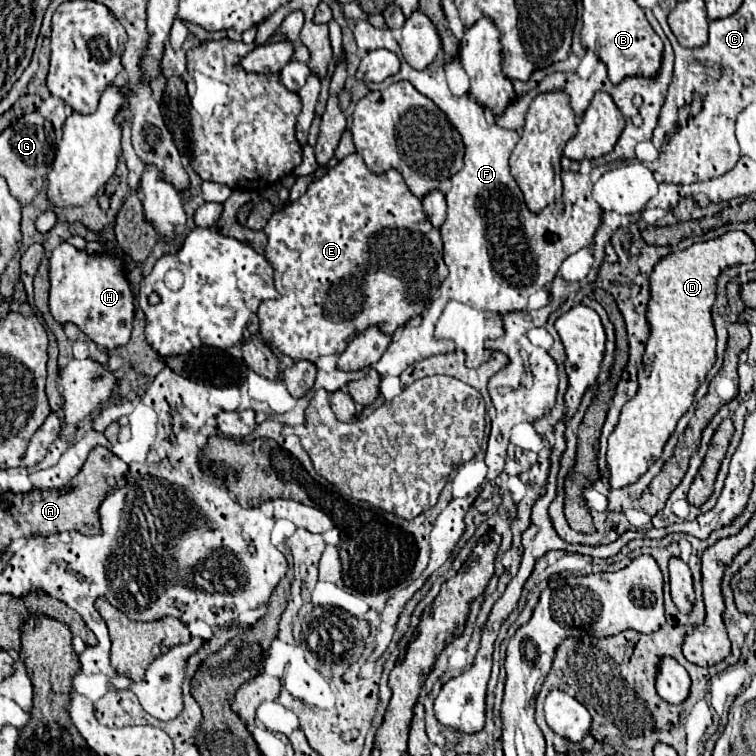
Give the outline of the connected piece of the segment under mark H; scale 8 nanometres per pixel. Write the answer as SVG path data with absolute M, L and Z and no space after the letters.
M62 243L50 257L50 311L58 323L76 323L100 349L112 351L130 339L134 297L122 261L114 255L88 255Z

